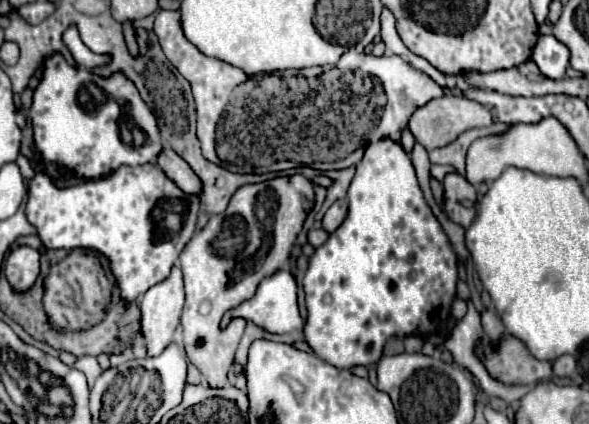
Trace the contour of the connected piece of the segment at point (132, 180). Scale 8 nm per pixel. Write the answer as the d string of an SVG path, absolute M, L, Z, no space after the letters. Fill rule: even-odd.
M154 163L120 167L106 177L80 181L78 185L64 189L56 187L44 171L38 171L28 181L26 217L36 227L42 245L46 249L66 251L88 249L104 255L110 263L118 295L124 305L136 303L140 295L144 295L150 287L154 287L170 275L172 265L176 263L180 251L186 247L196 229L200 209L202 205L198 195L186 195ZM162 199L180 199L184 207L190 207L190 215L184 217L182 231L174 235L174 239L156 241L150 211Z

